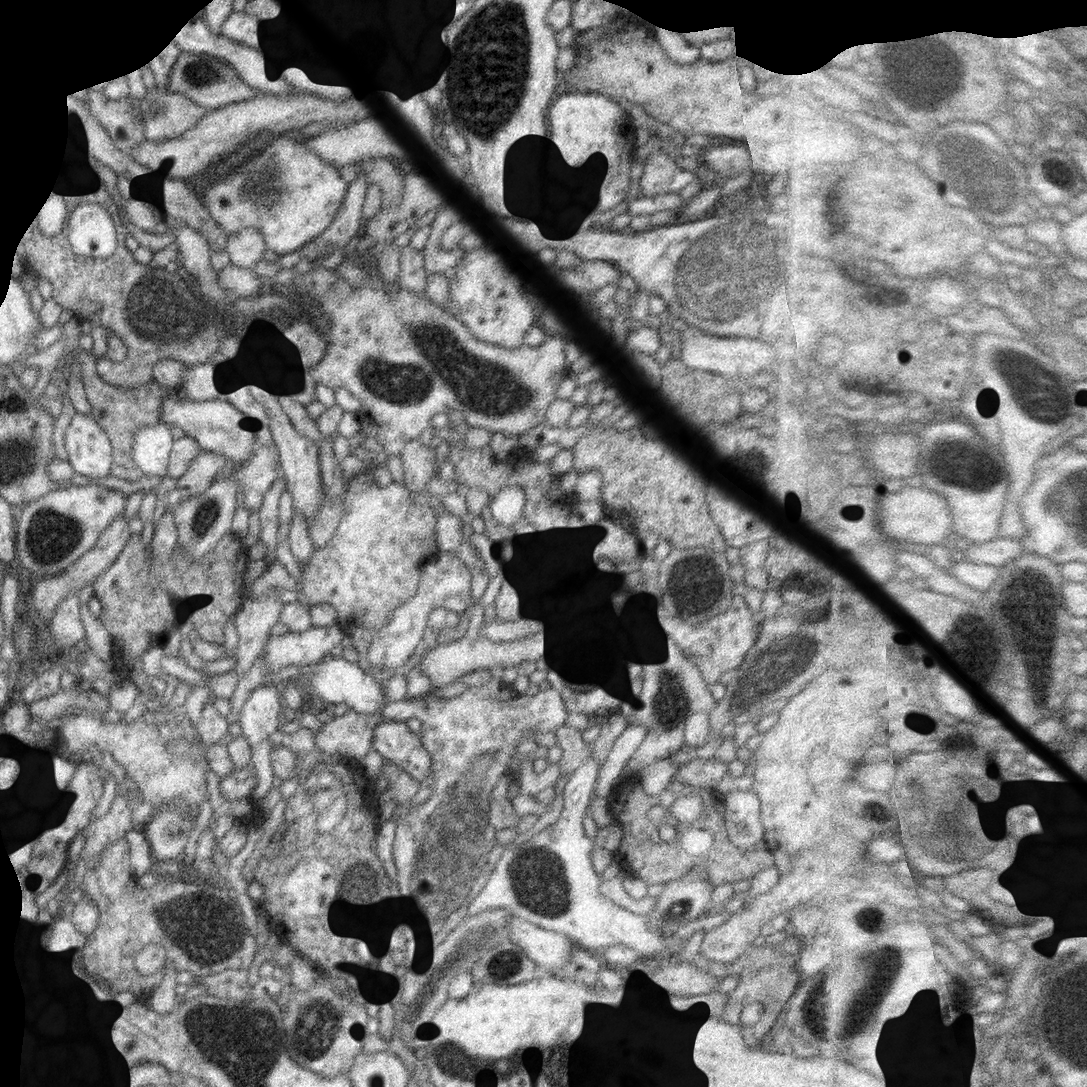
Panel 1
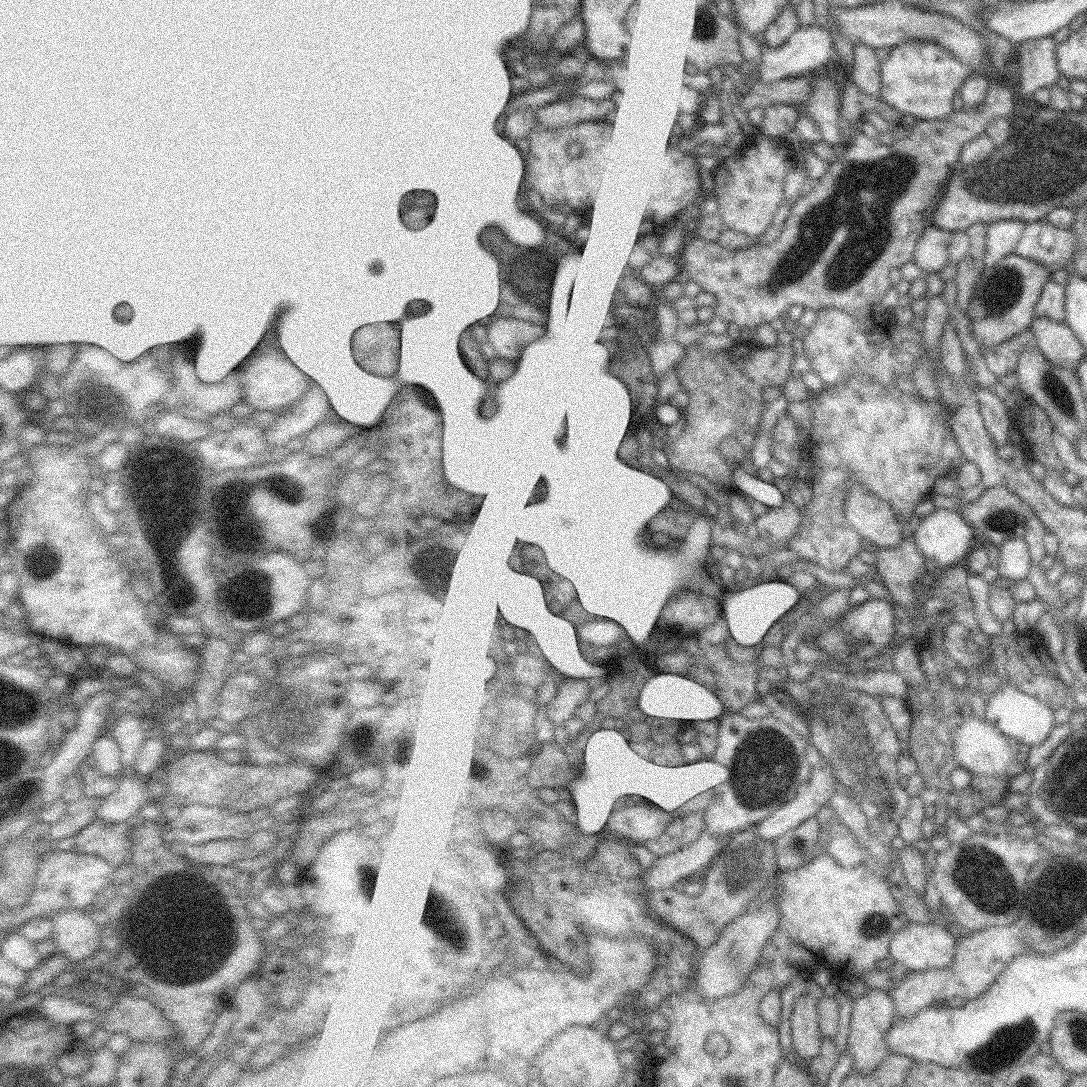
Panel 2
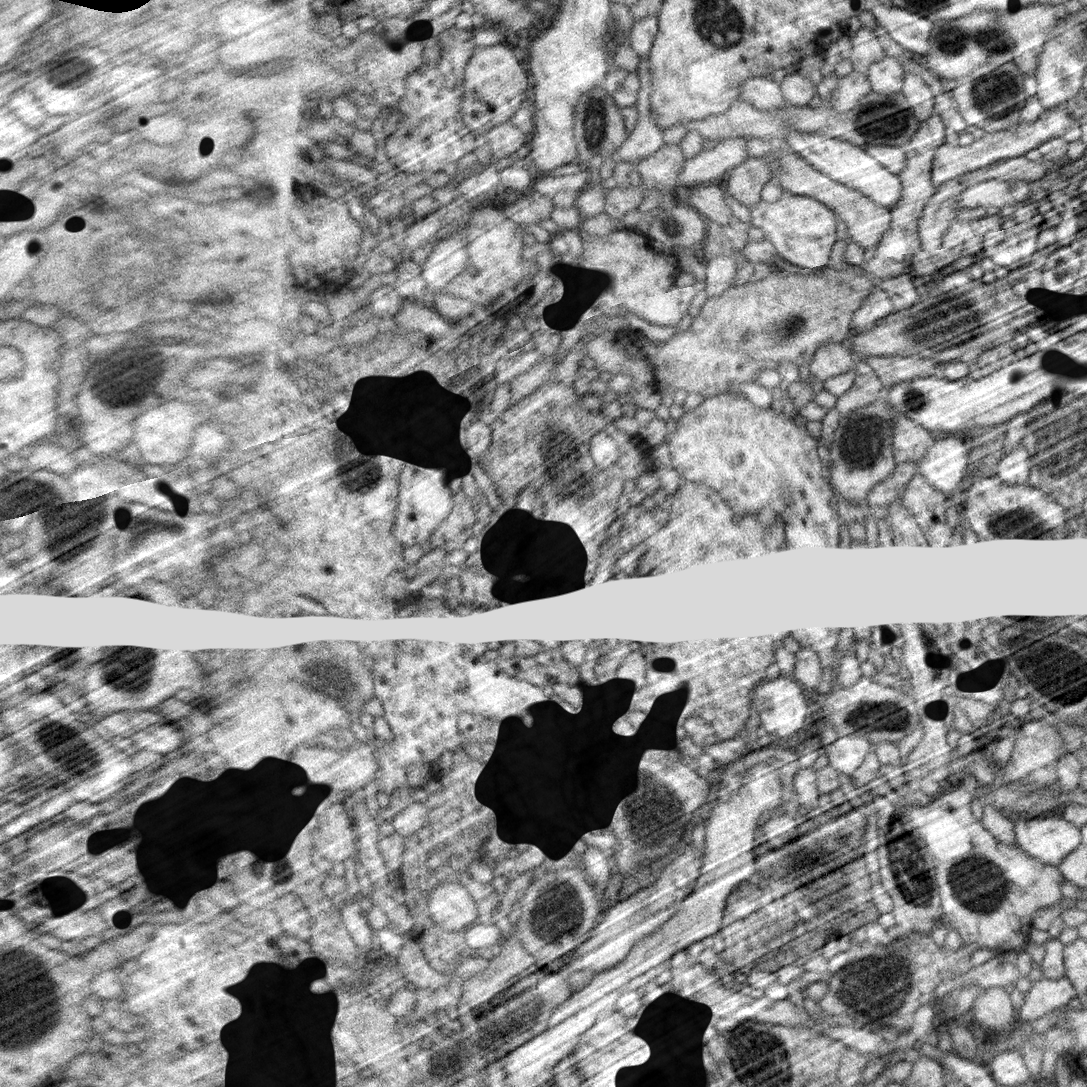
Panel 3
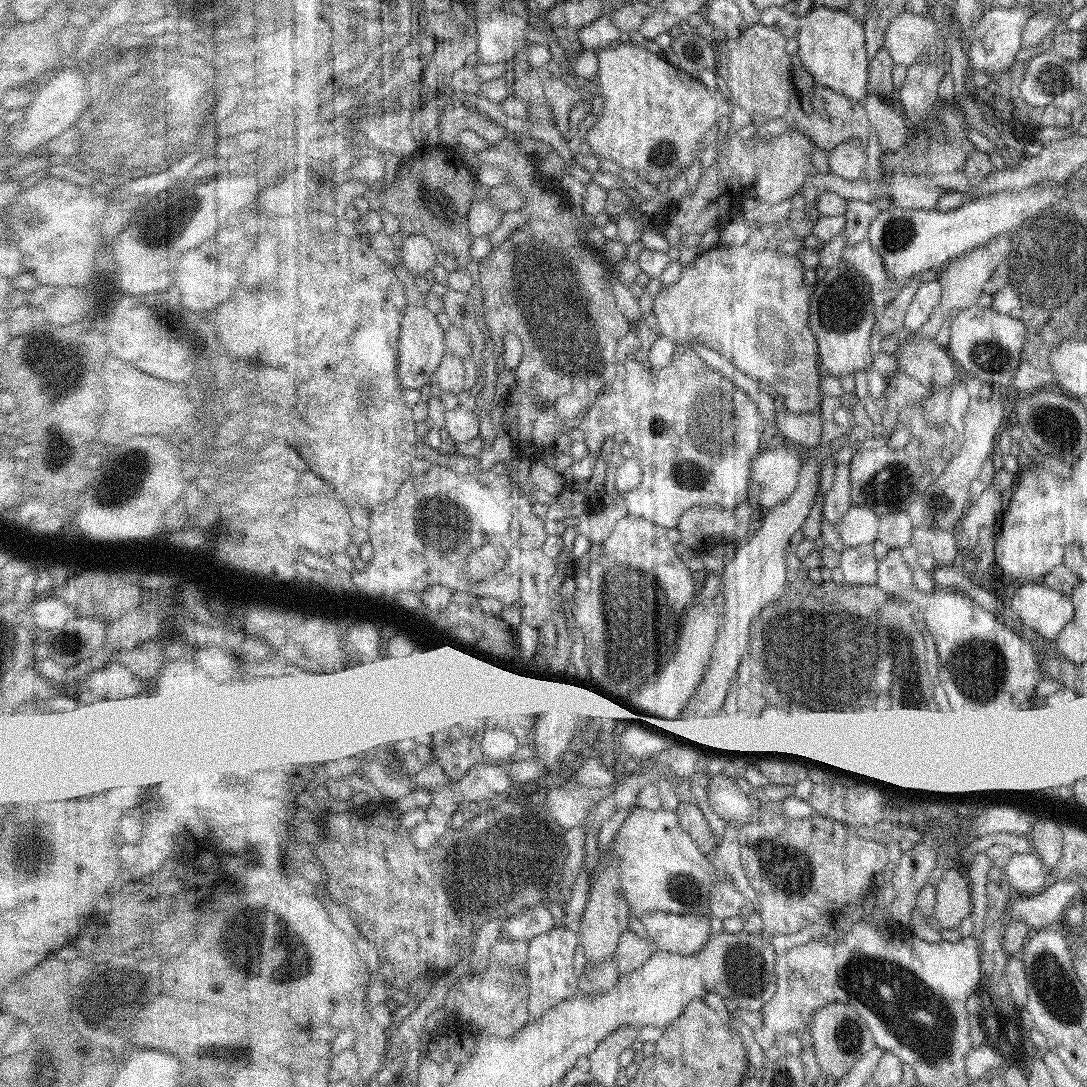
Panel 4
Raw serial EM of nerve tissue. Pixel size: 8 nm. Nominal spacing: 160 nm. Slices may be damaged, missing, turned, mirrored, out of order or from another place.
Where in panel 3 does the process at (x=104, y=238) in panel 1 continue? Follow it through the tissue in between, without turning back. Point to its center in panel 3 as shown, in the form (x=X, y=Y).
(x=1061, y=274)

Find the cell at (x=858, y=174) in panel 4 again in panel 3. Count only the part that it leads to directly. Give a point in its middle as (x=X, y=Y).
(x=879, y=305)

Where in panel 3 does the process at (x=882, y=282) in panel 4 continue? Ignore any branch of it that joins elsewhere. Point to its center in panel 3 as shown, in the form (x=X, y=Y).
(x=911, y=441)

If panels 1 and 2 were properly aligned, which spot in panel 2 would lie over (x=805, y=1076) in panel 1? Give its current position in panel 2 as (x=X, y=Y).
(x=511, y=993)

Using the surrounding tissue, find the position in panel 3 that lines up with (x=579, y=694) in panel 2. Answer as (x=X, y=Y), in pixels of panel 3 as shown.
(x=389, y=805)

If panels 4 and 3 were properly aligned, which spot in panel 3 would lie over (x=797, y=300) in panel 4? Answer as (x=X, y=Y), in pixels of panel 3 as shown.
(x=803, y=445)

